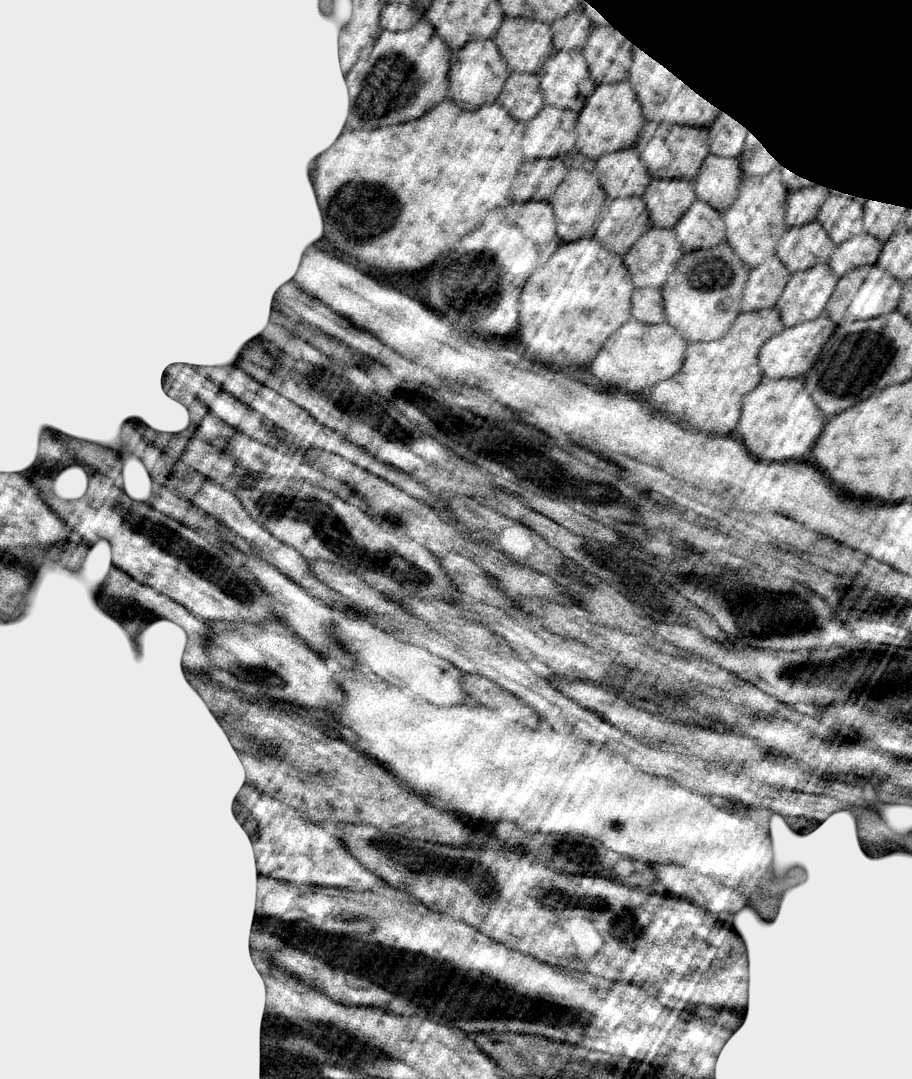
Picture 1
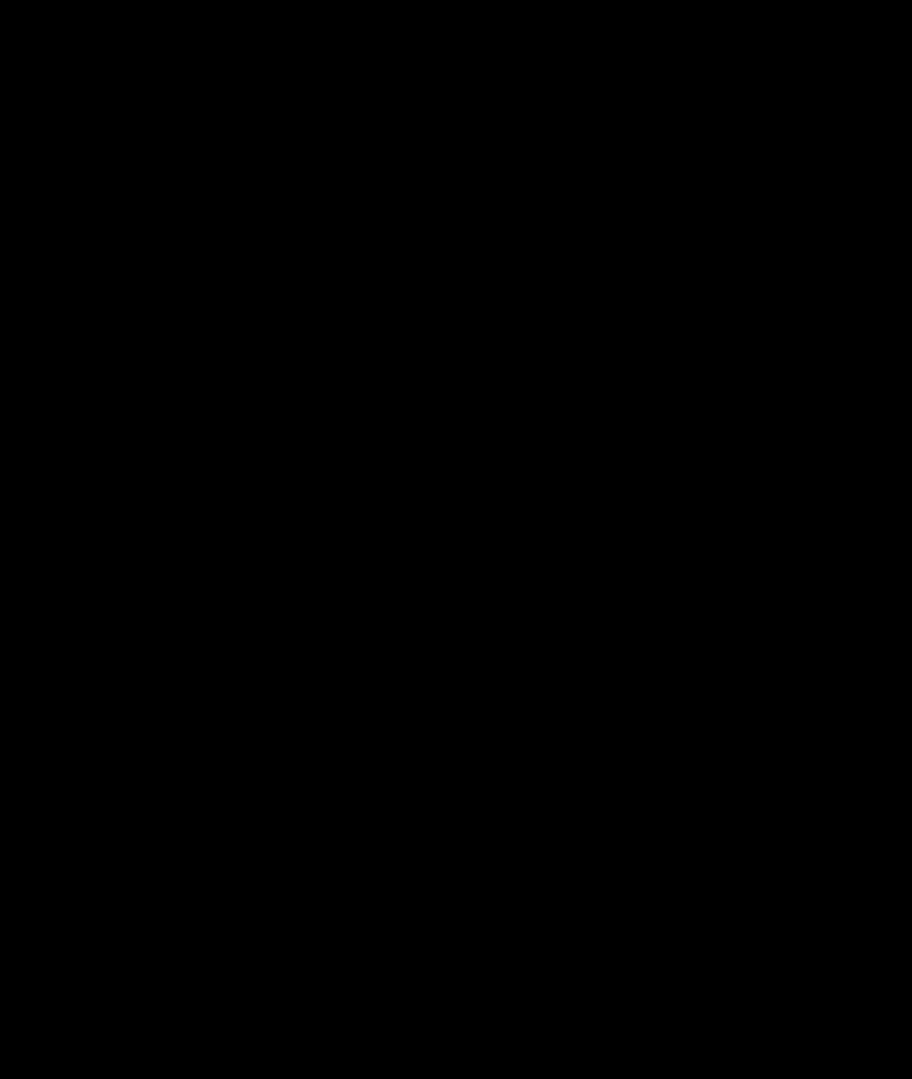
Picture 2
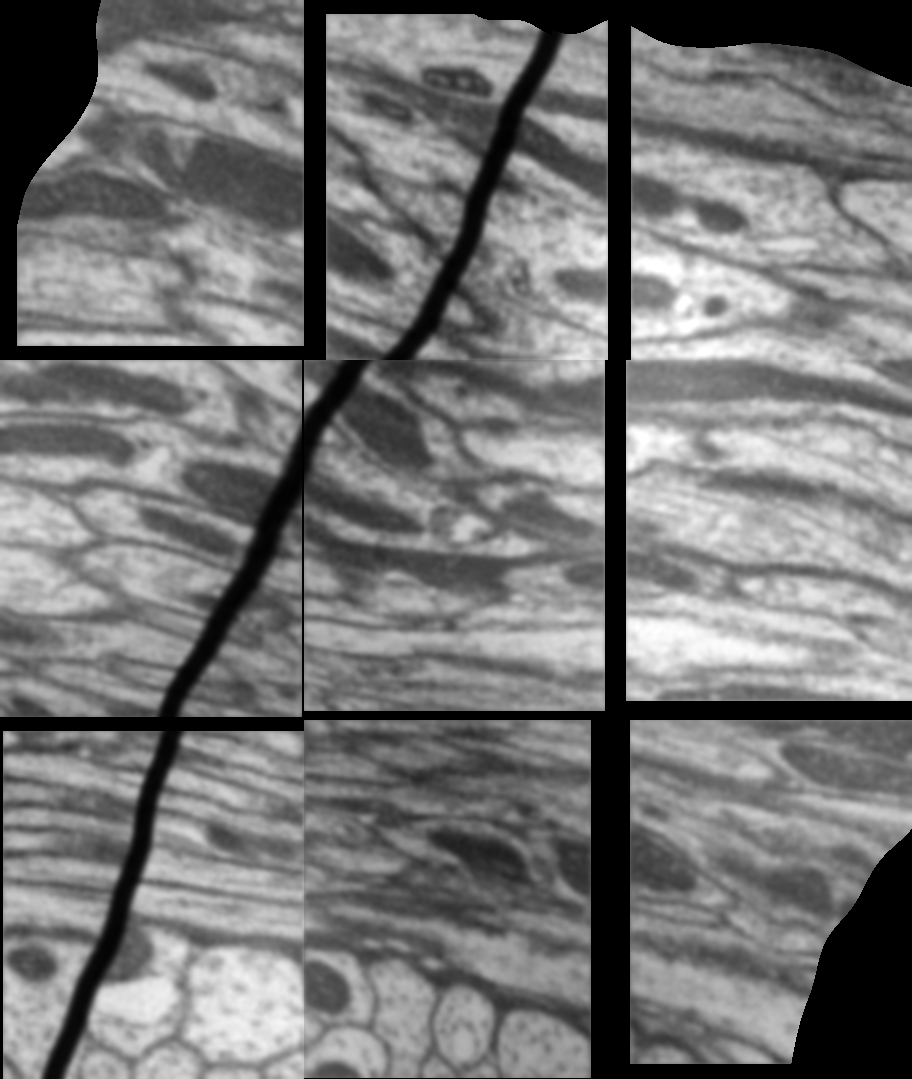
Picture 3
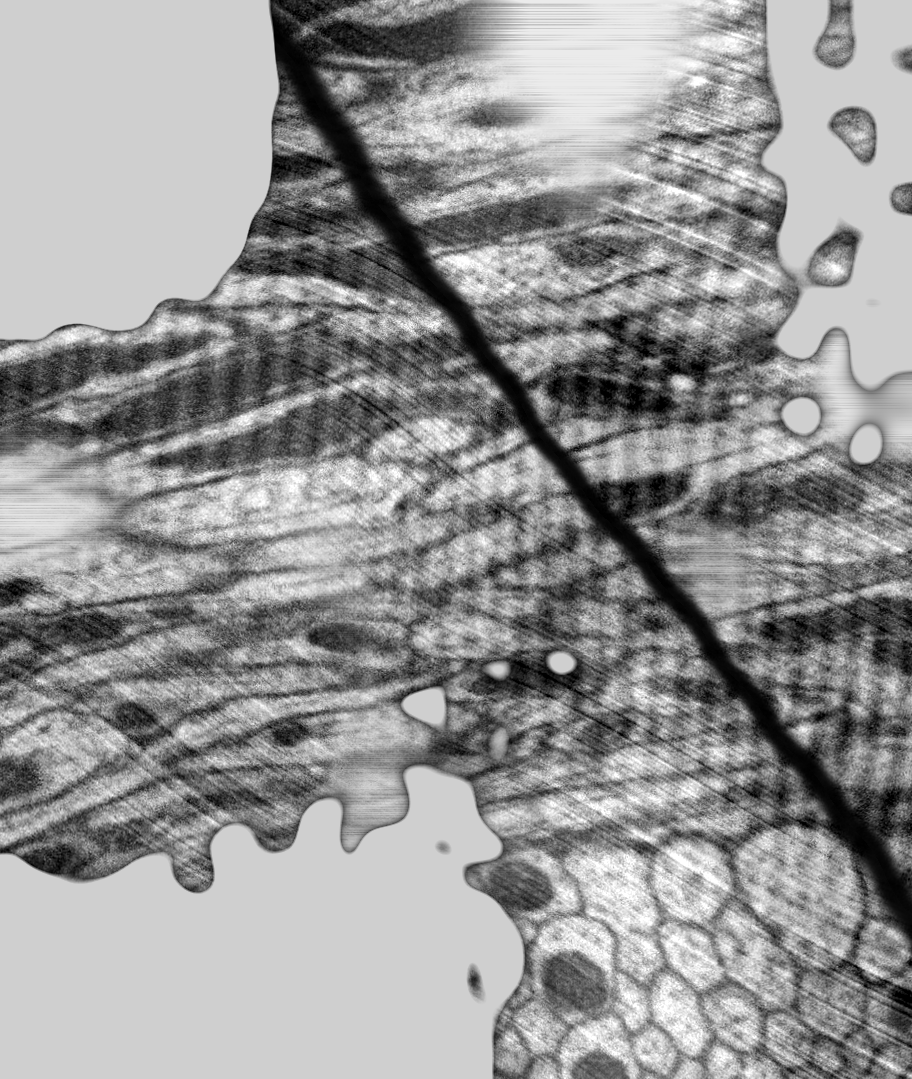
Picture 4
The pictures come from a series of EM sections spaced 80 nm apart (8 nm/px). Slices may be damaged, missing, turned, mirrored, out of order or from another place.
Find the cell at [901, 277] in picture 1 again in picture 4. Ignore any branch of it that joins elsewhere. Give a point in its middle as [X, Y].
[761, 1076]

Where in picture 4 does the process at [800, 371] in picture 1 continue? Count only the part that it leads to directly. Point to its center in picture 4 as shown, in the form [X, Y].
[690, 951]

